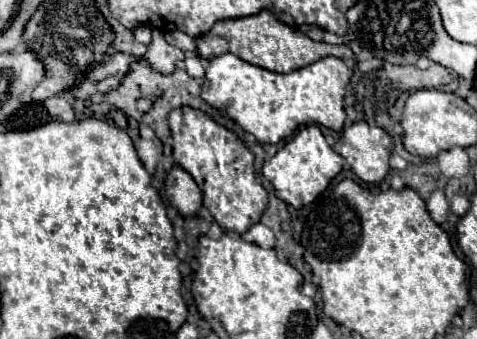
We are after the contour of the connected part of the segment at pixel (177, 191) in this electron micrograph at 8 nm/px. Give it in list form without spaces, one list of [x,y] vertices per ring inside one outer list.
[[[175,165],[165,179],[165,193],[169,203],[183,215],[195,215],[199,211],[199,207],[203,205],[203,197],[201,197],[201,189],[197,187],[197,183],[193,181],[193,177],[181,169],[179,165]]]

